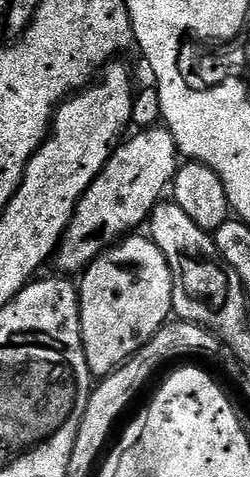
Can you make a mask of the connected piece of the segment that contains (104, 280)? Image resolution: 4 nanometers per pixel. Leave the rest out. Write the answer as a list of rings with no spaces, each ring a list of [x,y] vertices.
[[[128,235],[111,246],[99,258],[82,270],[83,282],[78,282],[79,322],[83,336],[83,350],[92,378],[108,377],[172,316],[171,296],[173,279],[165,255],[150,236]]]

